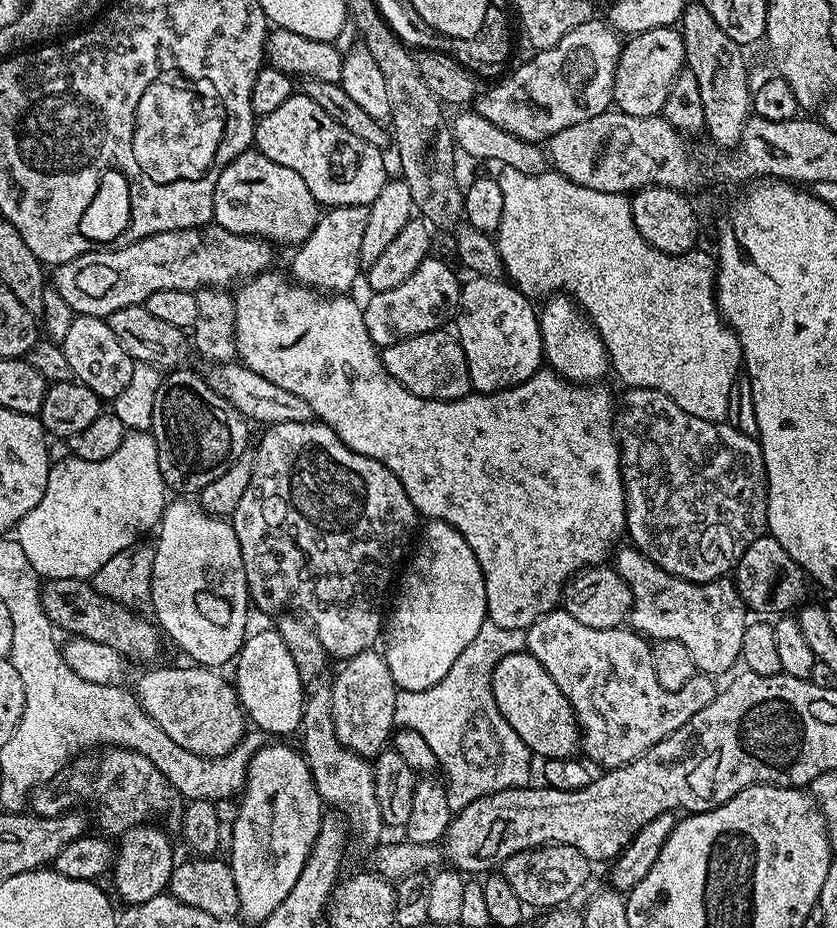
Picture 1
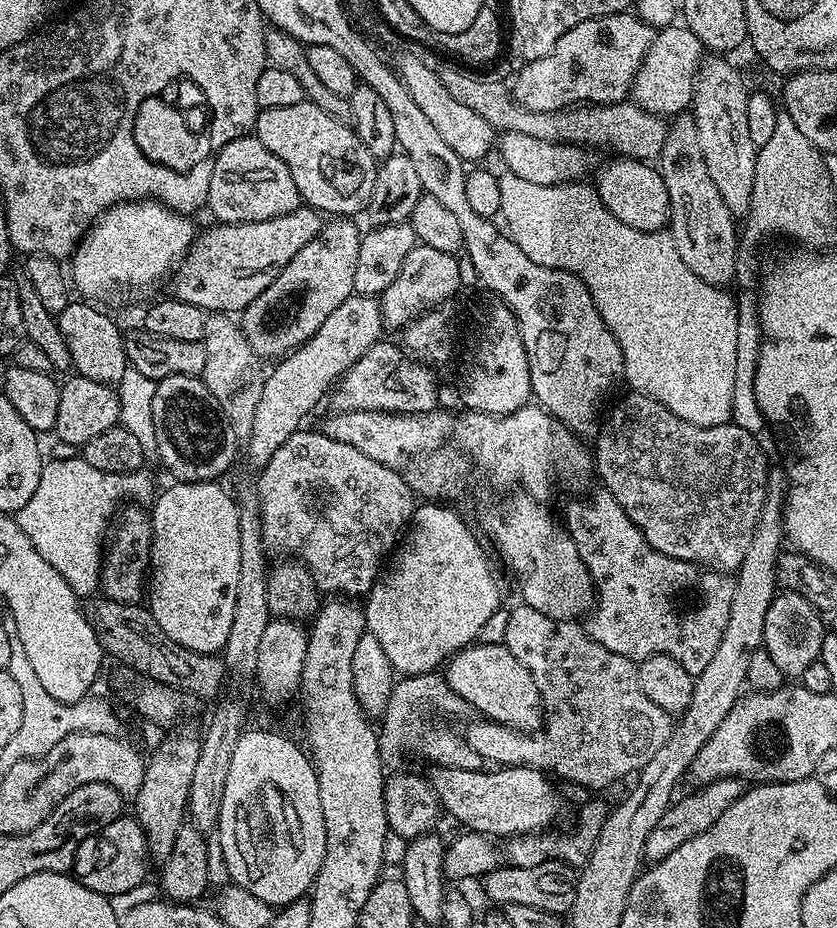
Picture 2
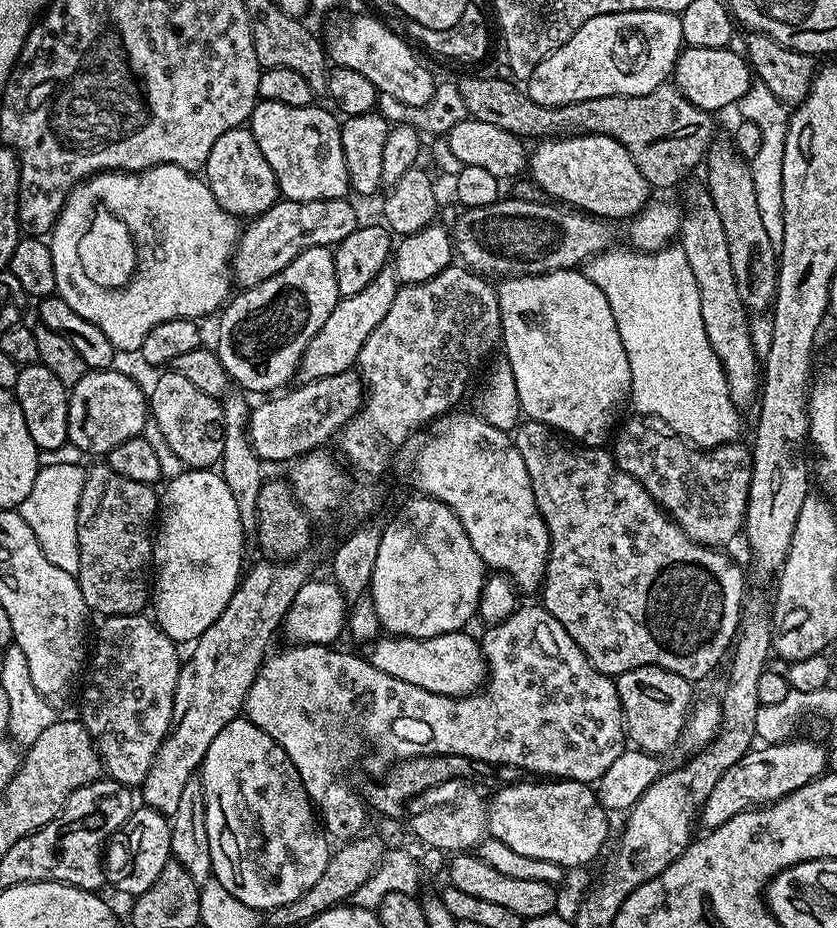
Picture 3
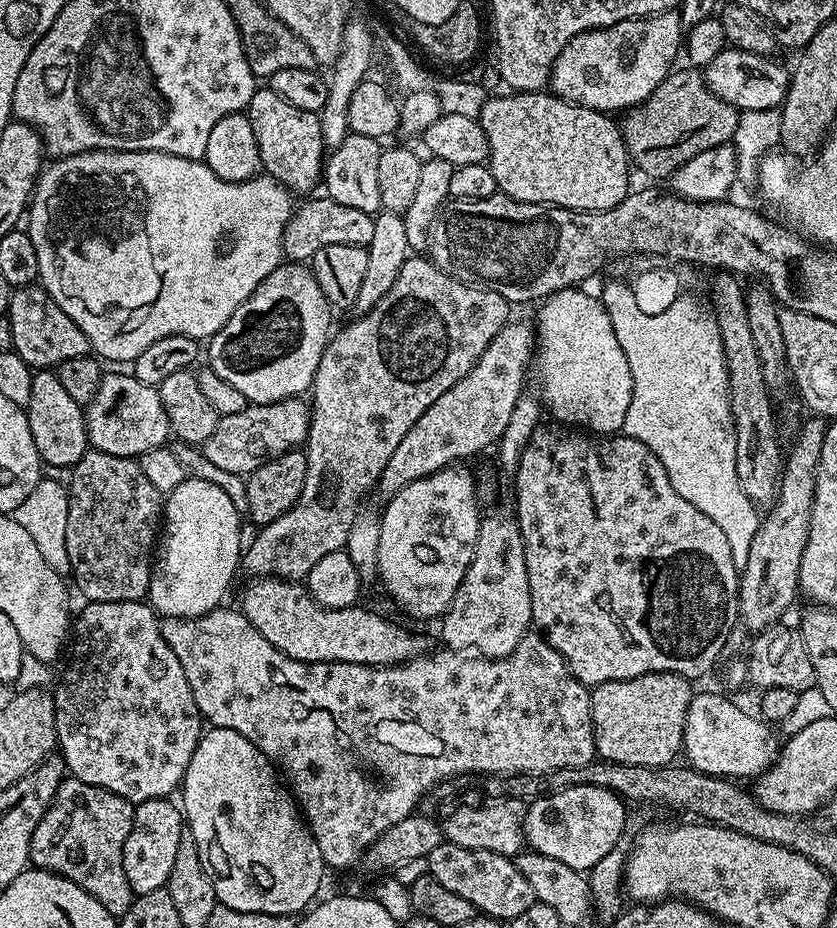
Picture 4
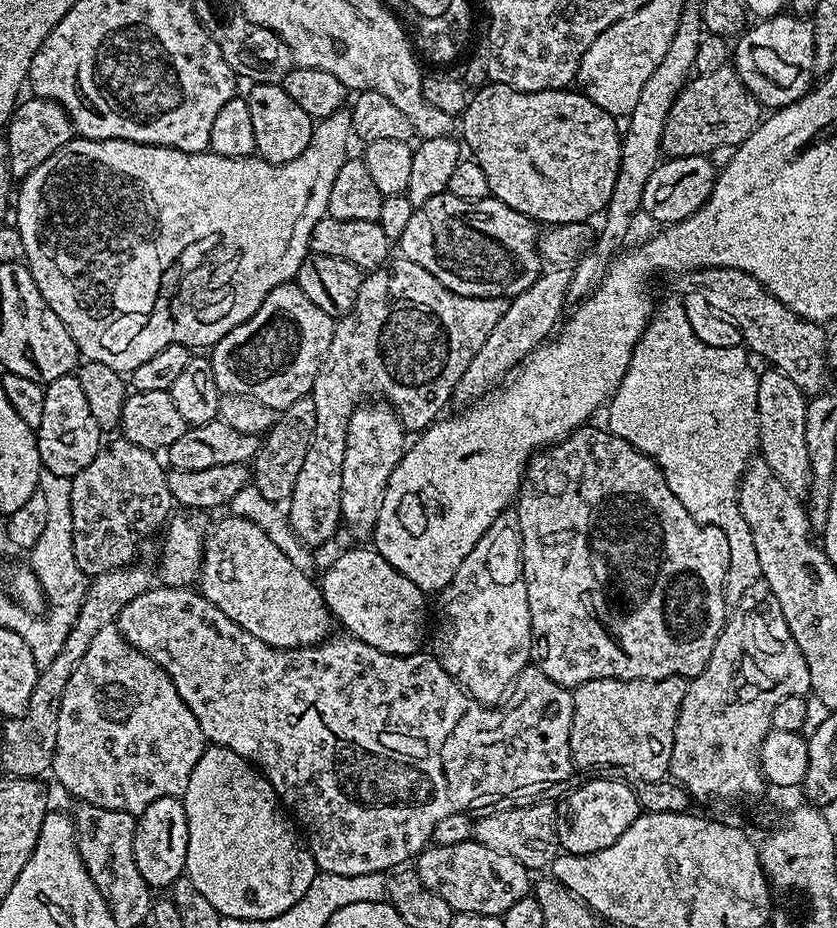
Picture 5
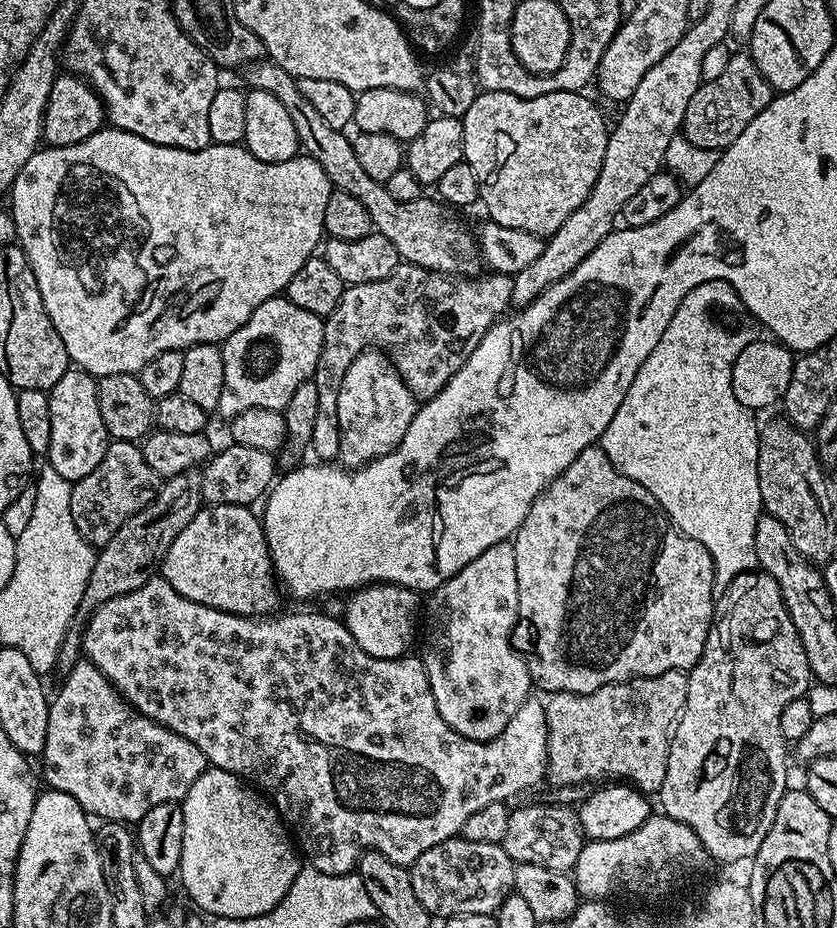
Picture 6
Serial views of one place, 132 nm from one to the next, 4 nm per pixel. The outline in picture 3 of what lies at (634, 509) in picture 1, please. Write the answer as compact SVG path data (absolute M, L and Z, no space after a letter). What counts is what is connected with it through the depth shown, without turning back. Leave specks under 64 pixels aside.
M634 419L613 439L618 467L639 481L692 541L708 547L726 546L743 529L752 477L751 449L736 440L701 449L683 437L646 424L645 419Z

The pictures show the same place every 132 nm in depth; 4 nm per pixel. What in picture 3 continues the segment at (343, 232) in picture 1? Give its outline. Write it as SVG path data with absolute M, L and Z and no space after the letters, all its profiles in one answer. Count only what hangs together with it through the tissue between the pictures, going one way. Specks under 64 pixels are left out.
M311 248L310 250L306 250L302 254L298 254L294 258L294 262L290 262L290 266L286 266L278 274L266 278L266 282L255 284L253 288L245 288L237 291L237 296L235 293L235 295L225 303L218 316L218 319L220 319L220 329L216 332L216 344L214 343L214 350L218 354L222 366L228 372L228 379L233 385L241 384L241 386L245 388L245 390L243 389L245 393L264 392L260 394L272 394L277 390L283 389L285 385L289 383L287 380L290 379L291 376L295 377L297 375L300 367L300 359L306 350L306 346L310 342L310 338L314 338L314 334L318 334L318 330L322 330L322 322L326 322L326 318L330 318L330 310L334 310L334 306L341 298L340 291L338 290L338 278L334 274L334 258L332 257L332 254L332 248Z

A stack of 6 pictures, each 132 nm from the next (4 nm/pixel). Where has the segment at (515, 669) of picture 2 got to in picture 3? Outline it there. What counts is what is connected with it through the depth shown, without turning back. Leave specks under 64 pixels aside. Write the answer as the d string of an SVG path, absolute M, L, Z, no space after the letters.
M464 630L438 634L434 638L384 634L371 645L372 653L367 653L366 659L378 670L390 674L390 678L410 682L410 686L443 696L470 696L485 687L488 661L484 659L481 641L468 634Z

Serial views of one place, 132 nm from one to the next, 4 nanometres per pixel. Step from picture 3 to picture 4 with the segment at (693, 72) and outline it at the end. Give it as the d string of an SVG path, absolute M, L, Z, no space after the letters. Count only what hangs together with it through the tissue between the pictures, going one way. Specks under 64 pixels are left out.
M731 46L724 48L714 62L710 62L702 70L706 86L722 102L730 102L738 110L779 109L788 93L789 69L783 68L772 56L759 56L753 52L743 52Z

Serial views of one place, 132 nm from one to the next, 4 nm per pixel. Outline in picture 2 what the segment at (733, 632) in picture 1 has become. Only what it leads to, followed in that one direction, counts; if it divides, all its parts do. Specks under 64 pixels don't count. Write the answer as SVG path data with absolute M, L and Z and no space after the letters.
M605 490L594 493L589 500L570 501L564 508L562 524L574 546L578 546L580 560L592 575L598 593L586 616L586 631L592 640L606 646L606 650L614 650L614 654L622 654L637 662L647 656L669 656L694 678L702 674L710 658L714 658L718 642L722 642L722 634L726 630L726 618L730 618L730 598L734 598L733 577L688 560L667 557L652 549L643 531Z

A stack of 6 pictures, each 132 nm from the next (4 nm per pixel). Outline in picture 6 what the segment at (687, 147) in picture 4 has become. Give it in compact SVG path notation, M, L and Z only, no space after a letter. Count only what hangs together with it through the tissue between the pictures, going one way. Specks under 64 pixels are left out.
M747 51L732 52L730 62L726 62L726 70L719 78L706 80L698 90L694 90L694 98L690 98L690 106L686 106L686 118L682 134L696 148L715 148L723 150L746 130L754 118L771 102L773 88L768 85L762 70L751 58Z

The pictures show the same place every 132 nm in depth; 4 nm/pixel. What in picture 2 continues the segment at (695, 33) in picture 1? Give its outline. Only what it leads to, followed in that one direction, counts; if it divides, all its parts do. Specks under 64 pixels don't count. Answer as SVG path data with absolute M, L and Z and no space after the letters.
M712 54L700 65L696 76L696 85L690 111L698 126L698 142L702 142L702 158L706 158L706 167L710 170L710 178L714 178L714 186L718 186L718 194L722 194L722 202L730 206L732 215L737 218L747 217L754 194L754 166L758 146L750 138L750 118L748 117L749 88L744 86L740 72L731 64L731 59L720 54Z

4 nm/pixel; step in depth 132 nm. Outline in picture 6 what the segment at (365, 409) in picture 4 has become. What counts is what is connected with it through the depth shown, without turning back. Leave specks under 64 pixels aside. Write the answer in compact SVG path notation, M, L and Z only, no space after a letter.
M402 262L394 270L394 274L390 274L390 278L382 278L382 282L362 282L345 287L338 306L334 306L334 310L324 320L322 354L318 358L314 377L318 386L318 415L314 421L310 448L311 451L316 451L317 461L332 462L340 455L338 390L354 358L369 350L383 352L396 367L402 382L406 382L408 389L420 402L426 402L431 396L442 391L446 382L450 382L450 378L454 378L454 374L462 370L466 358L474 354L478 342L482 342L482 338L491 330L492 325L509 311L512 304L512 277L503 276L501 272L487 275L481 275L479 278L453 278L442 272L432 272L429 268L417 264Z

